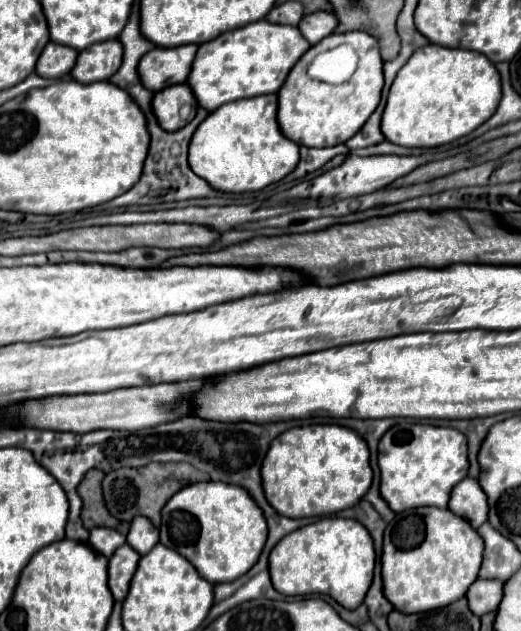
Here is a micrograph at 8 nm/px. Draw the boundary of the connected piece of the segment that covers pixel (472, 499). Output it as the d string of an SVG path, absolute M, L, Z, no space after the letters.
M473 478L461 480L455 486L455 492L451 492L449 510L455 512L457 516L463 516L471 524L475 524L475 528L485 524L489 506L487 506L487 496L479 486L479 482Z

